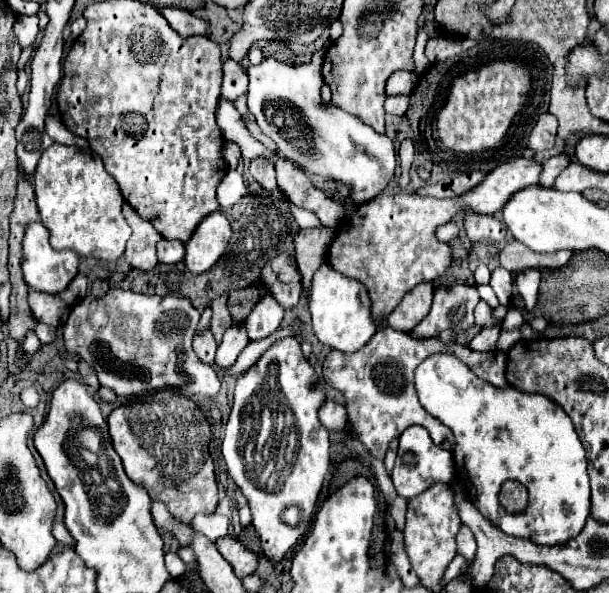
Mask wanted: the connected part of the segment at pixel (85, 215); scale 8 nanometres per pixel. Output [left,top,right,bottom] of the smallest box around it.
[34,143,130,261]

